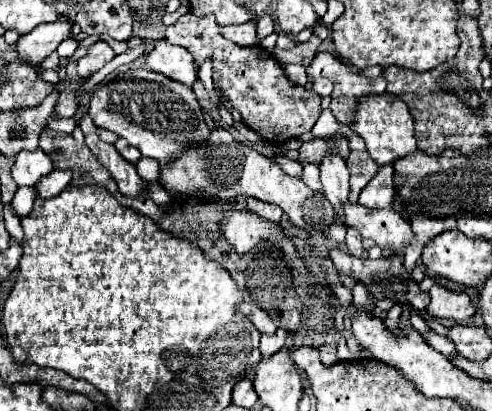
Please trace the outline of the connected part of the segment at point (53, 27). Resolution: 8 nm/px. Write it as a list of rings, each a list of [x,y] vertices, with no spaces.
[[[58,17],[54,23],[36,27],[34,31],[22,35],[16,49],[30,65],[40,65],[64,39],[70,37],[70,29],[72,21]]]

